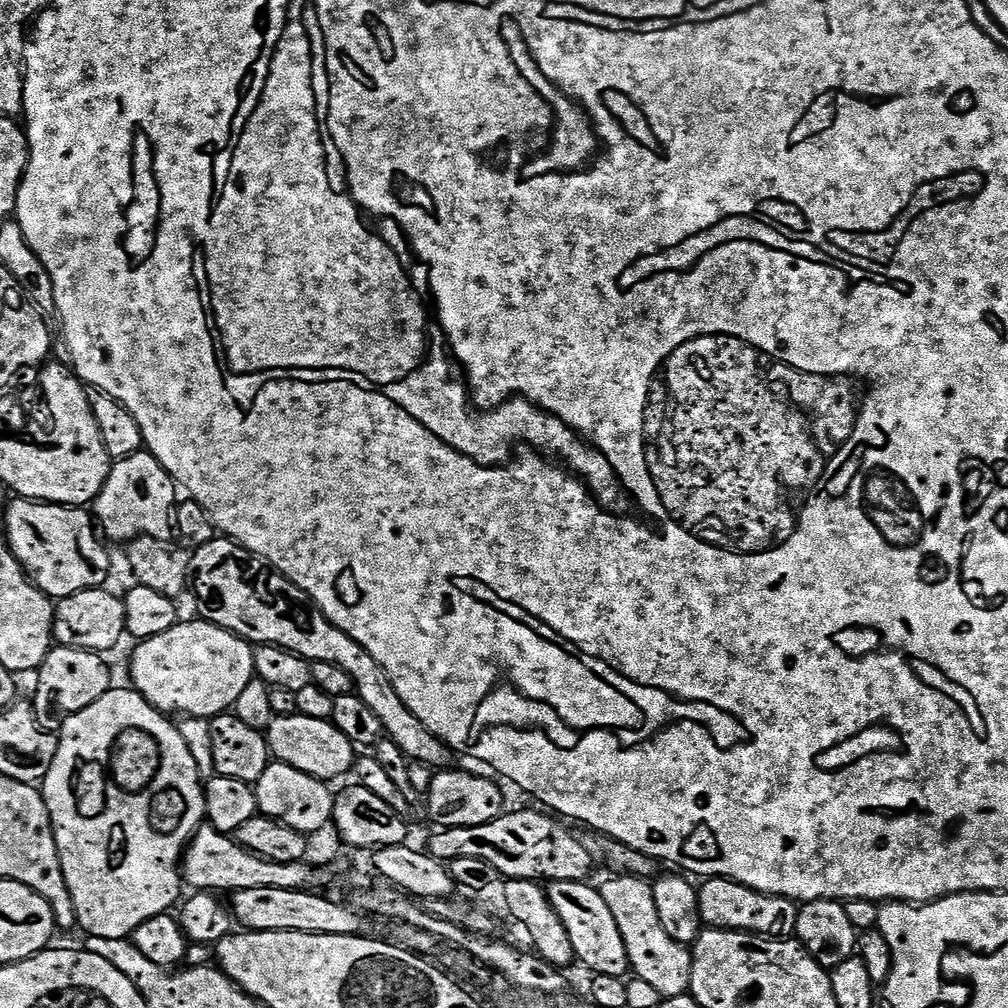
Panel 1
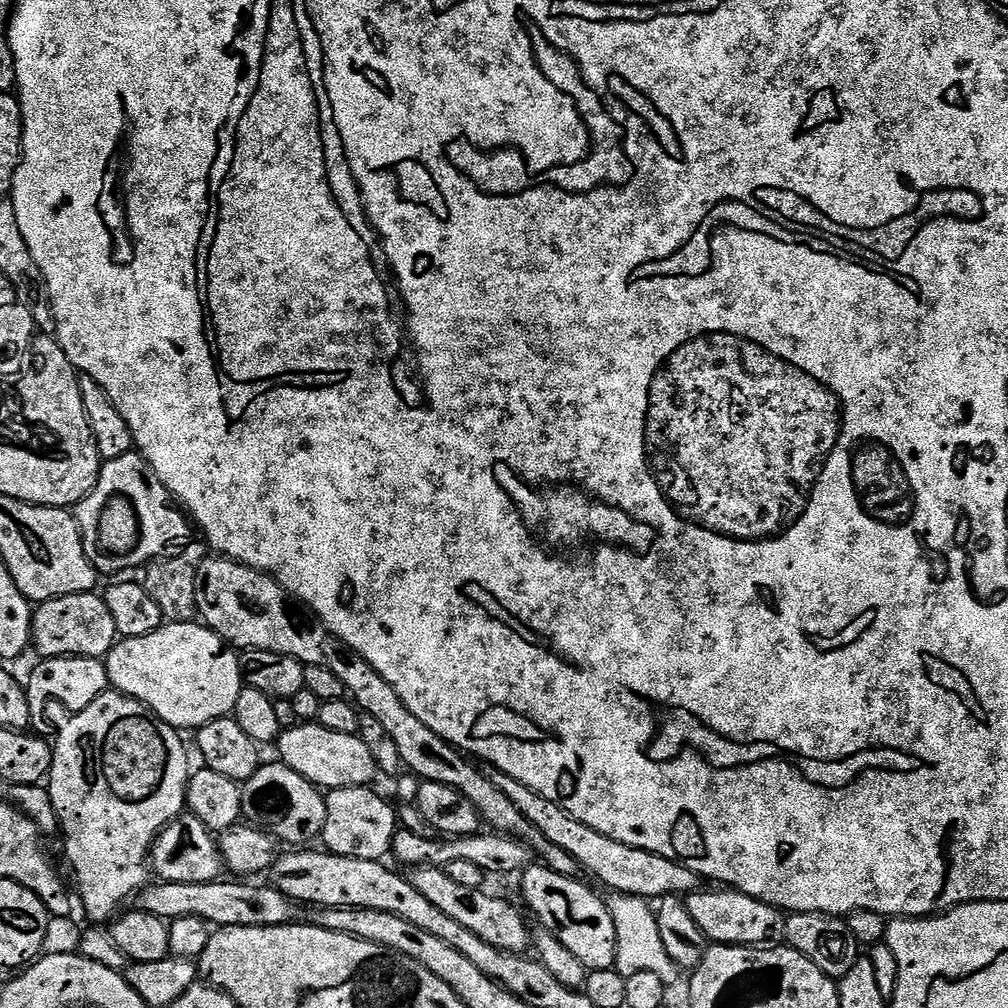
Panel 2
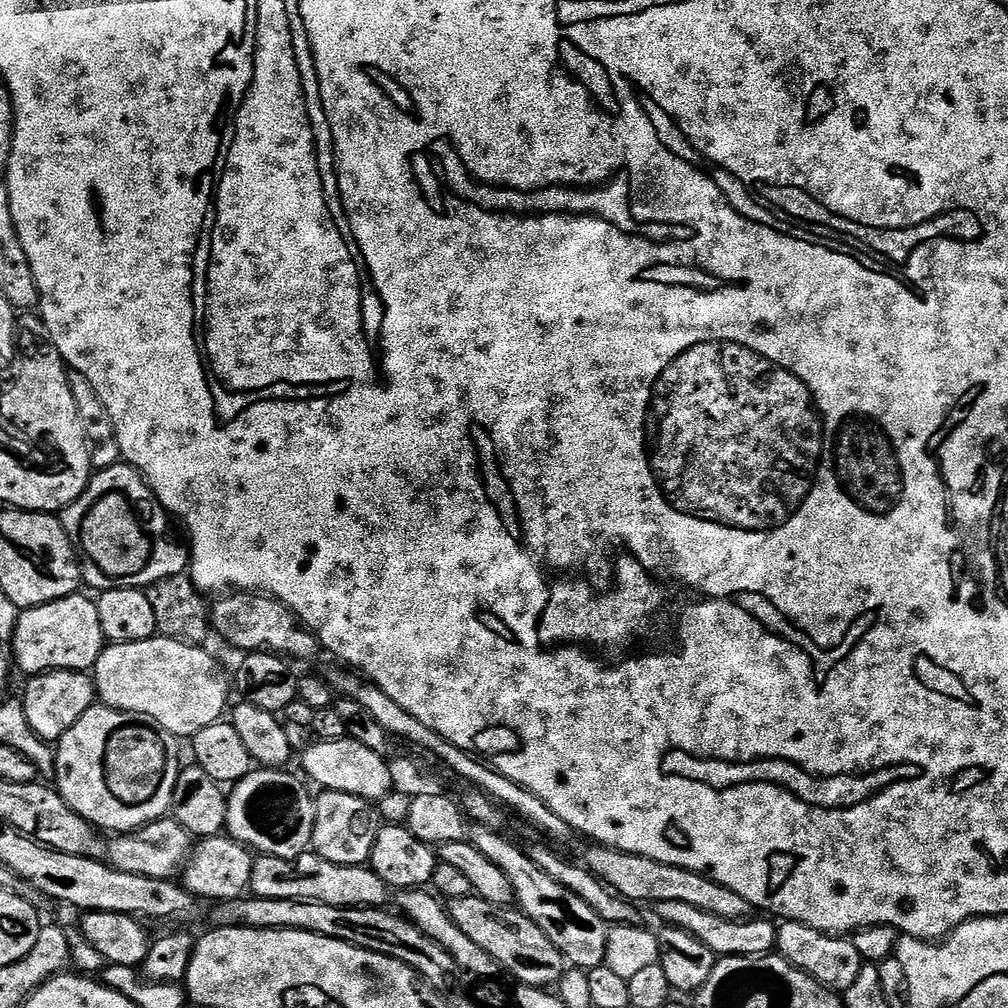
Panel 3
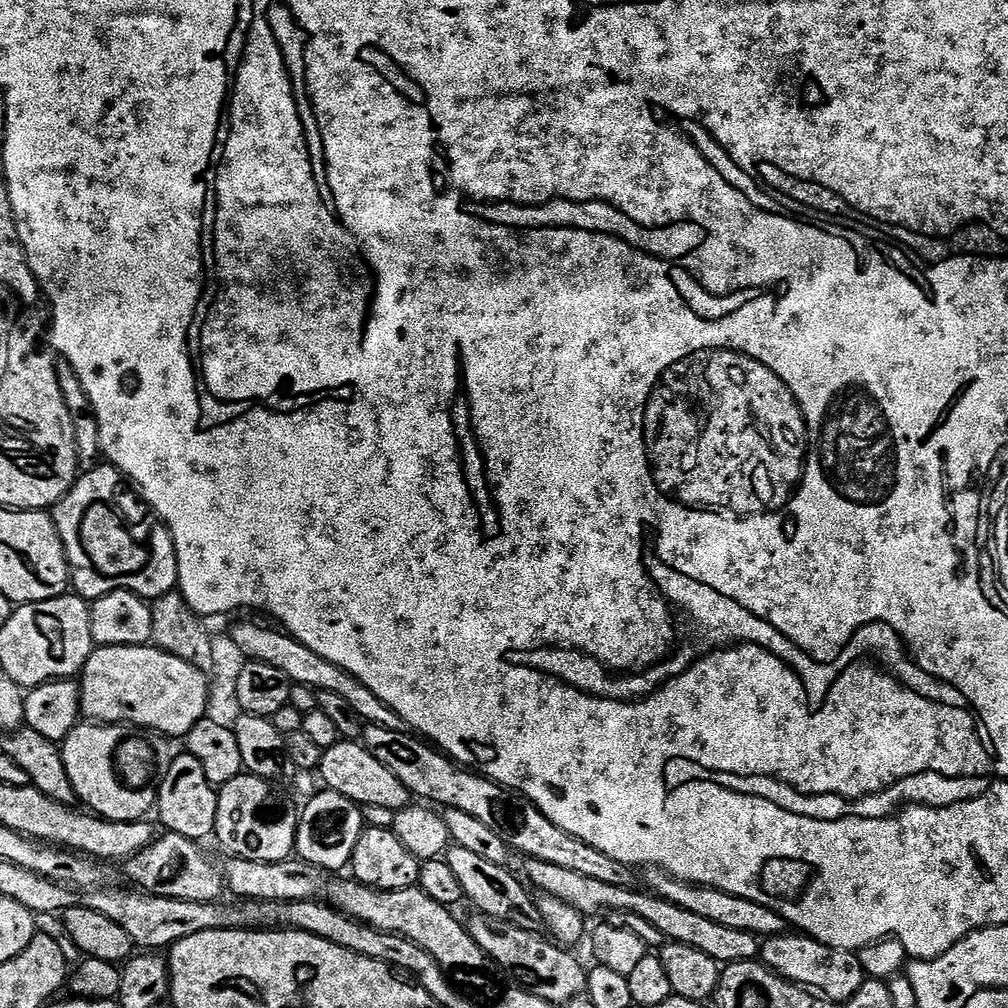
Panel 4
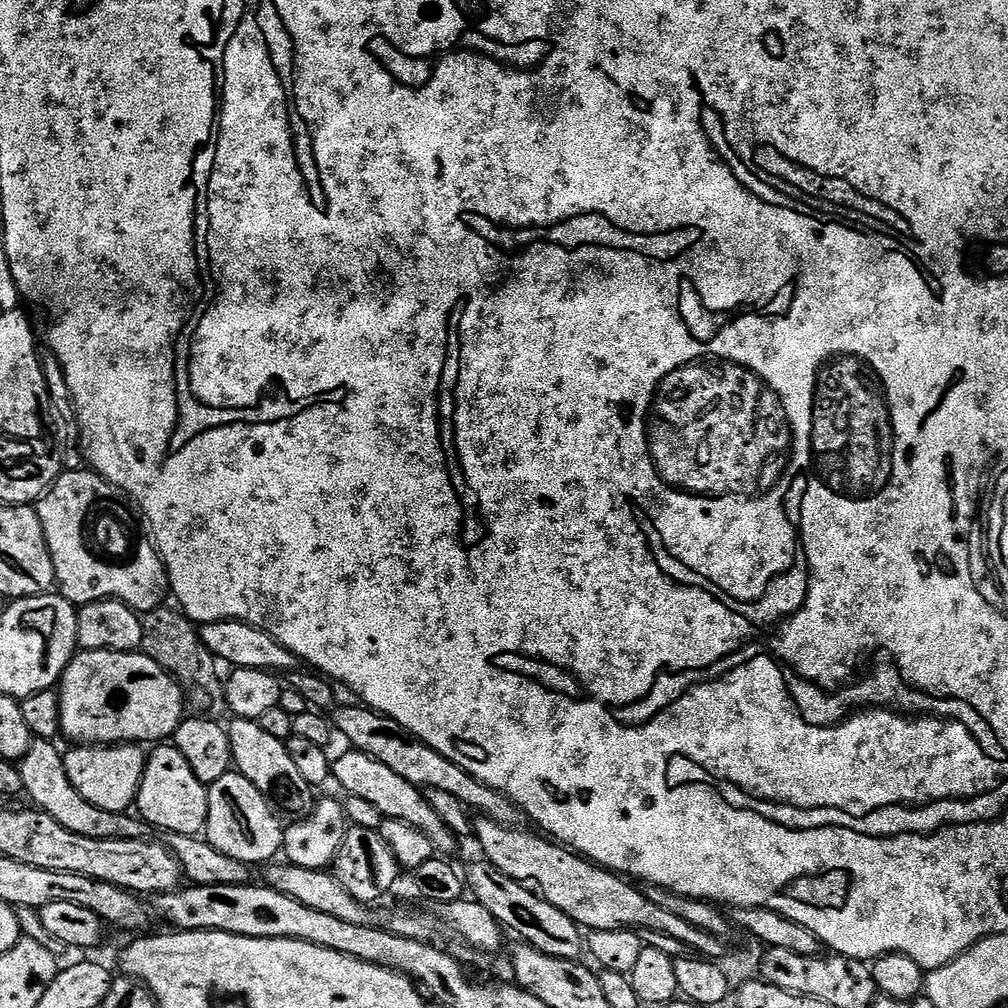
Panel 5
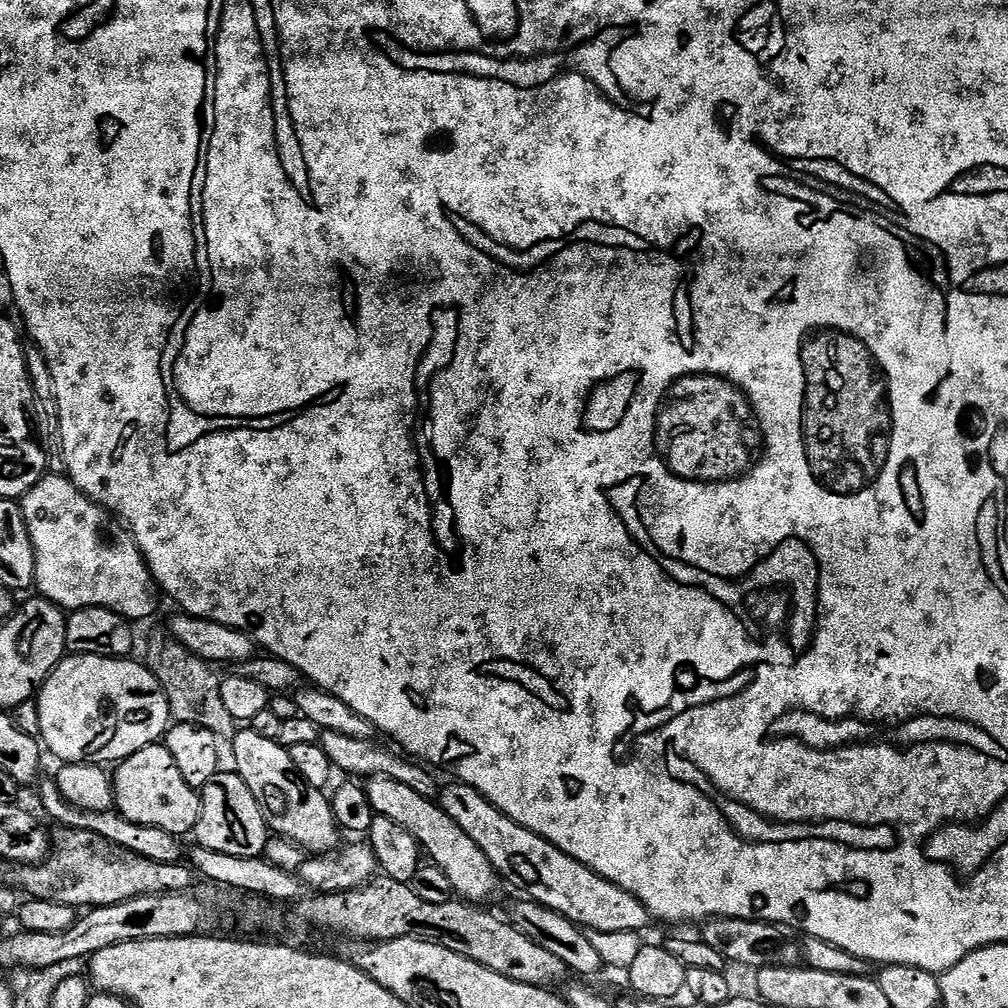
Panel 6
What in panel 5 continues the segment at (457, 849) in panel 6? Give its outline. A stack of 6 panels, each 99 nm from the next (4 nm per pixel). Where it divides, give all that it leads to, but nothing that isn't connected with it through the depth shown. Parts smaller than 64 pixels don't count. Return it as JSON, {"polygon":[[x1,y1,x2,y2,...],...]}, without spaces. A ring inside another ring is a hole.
{"polygon":[[348,750,345,756,335,757,332,765,332,776,345,789,347,795,366,798,373,806,378,806,382,810,384,817,390,820,401,820,426,834,430,838,433,849,440,854,452,852,458,844,457,837,453,836,451,830,444,825,442,818,434,814,434,806,430,806,427,795,416,785,406,782,406,778,401,778,399,774,394,774,390,766,382,766,374,758,370,758,364,752]]}

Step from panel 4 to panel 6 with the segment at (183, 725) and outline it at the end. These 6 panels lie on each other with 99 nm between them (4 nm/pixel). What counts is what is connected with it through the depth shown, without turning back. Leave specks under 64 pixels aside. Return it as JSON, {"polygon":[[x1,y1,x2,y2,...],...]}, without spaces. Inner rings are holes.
{"polygon":[[65,655,56,669,44,680,38,693,38,714,43,747,48,748,64,764,98,764,115,766,138,754,146,746,163,741,172,715,164,687,147,663,135,658,115,656]]}

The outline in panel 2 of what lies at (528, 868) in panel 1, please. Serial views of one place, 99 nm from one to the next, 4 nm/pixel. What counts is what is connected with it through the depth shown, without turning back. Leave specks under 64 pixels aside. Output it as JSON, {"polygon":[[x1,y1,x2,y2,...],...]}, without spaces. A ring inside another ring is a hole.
{"polygon":[[405,830,397,831,392,840,391,855,396,856,400,864,408,864,409,869,414,868,443,868,452,862,472,862,475,866,483,868,485,873,516,872,528,867,530,863,530,849,528,845,521,844,519,840,503,834,477,834,474,836,457,836,455,838,441,838,436,841,418,838,417,835]]}

